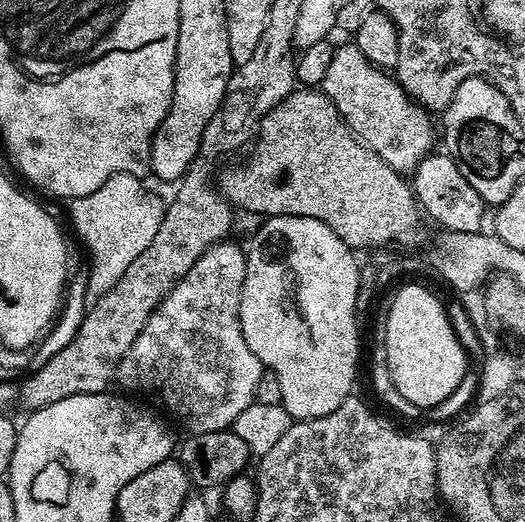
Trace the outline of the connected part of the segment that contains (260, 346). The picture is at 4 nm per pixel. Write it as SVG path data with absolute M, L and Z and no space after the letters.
M274 215L263 220L264 223L252 235L252 240L246 243L246 277L242 285L242 297L240 298L240 324L242 325L242 337L246 337L246 345L250 345L250 353L258 357L258 361L264 364L267 370L274 372L278 377L278 386L282 388L280 403L286 409L288 416L293 419L313 419L314 417L326 417L326 413L334 413L338 405L342 405L344 399L353 394L352 382L356 379L356 366L360 363L360 331L355 315L355 298L358 297L359 277L361 264L356 263L357 252L347 247L330 229L330 225L322 225L314 217L290 217L289 215Z

